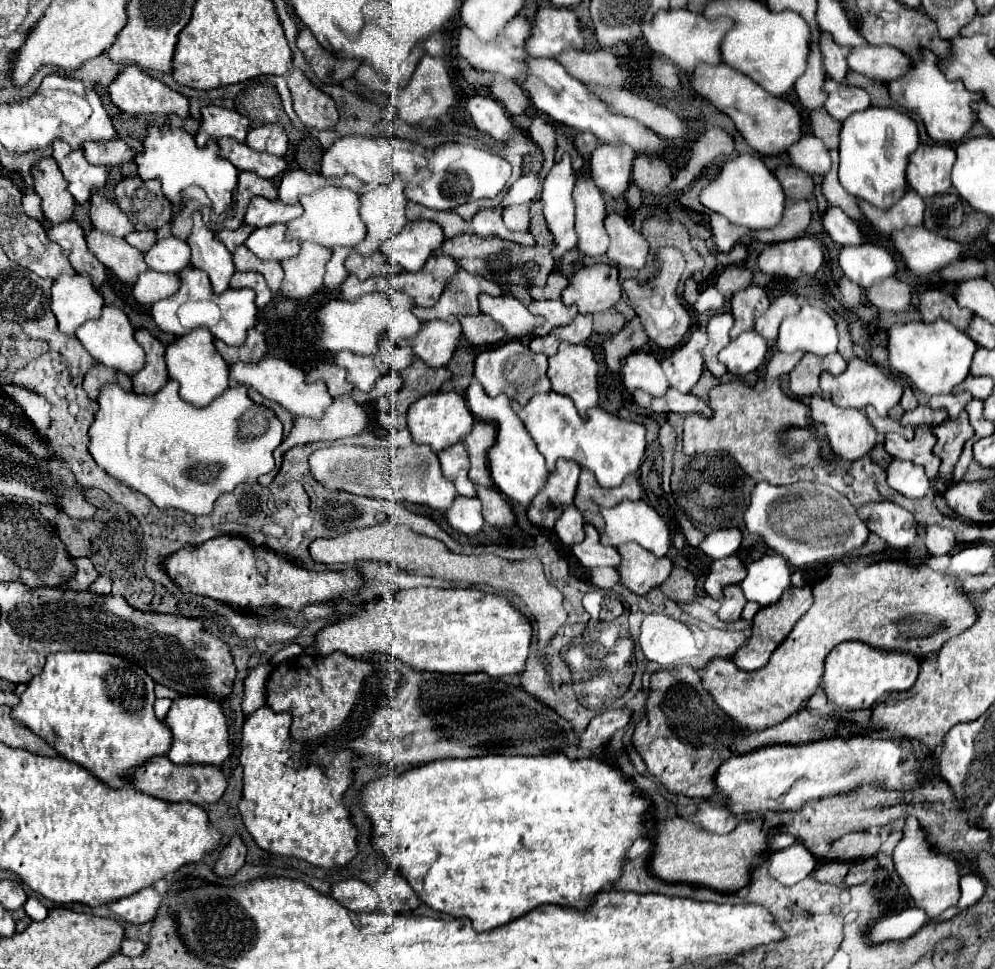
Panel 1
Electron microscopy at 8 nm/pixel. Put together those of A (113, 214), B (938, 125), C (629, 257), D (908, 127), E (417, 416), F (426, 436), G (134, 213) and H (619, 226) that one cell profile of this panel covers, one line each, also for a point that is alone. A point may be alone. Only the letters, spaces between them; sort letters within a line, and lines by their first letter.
A
B
C H
D
E F
G

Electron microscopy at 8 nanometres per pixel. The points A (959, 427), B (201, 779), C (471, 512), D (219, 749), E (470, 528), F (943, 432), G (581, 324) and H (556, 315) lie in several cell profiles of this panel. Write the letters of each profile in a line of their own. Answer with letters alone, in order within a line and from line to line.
A F
B
C E
D
G
H

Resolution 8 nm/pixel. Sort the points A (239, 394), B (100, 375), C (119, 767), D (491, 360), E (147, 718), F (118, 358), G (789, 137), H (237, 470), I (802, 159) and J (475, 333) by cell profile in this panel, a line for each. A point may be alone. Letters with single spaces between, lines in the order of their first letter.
A H
B
C E
D
F
G
I
J

